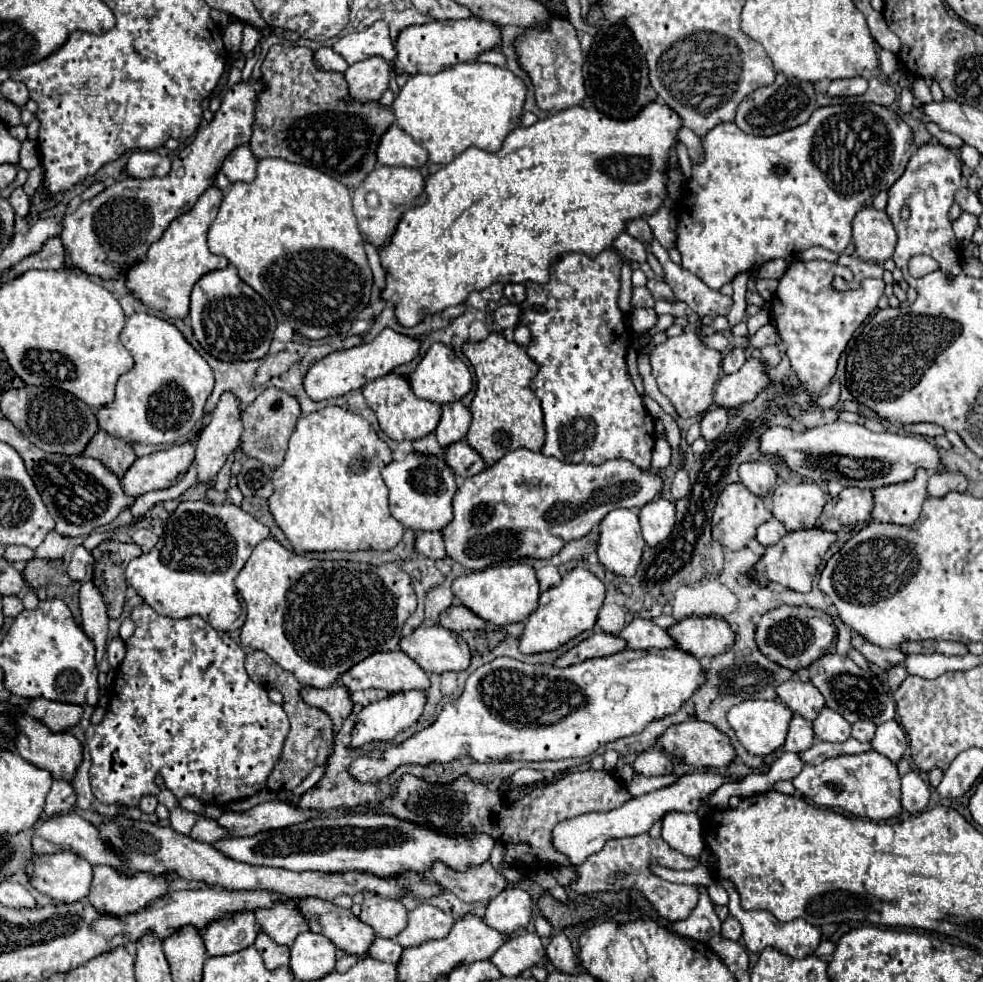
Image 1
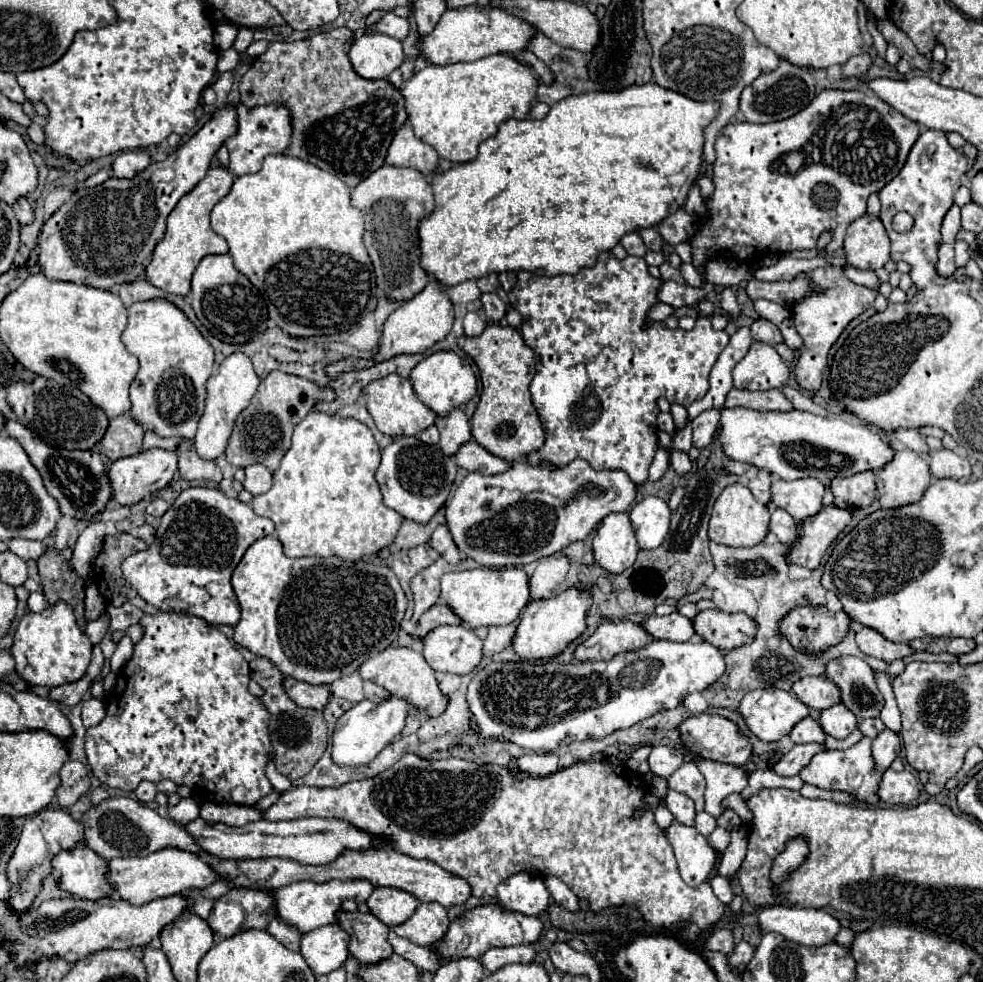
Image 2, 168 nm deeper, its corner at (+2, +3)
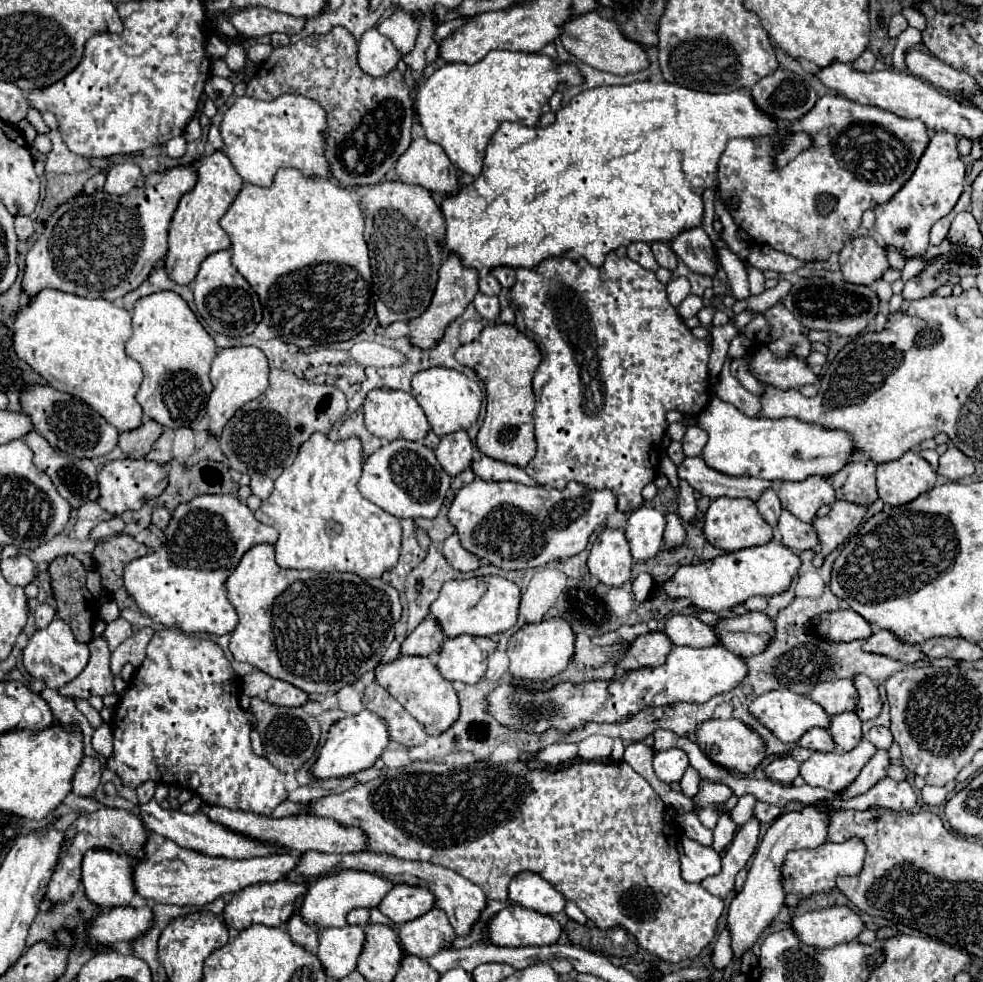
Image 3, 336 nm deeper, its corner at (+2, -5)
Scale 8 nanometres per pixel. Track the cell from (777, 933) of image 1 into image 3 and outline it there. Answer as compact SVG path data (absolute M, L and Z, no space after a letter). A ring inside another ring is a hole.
M831 906L793 916L791 930L807 946L833 948L843 942L853 942L863 930L863 922L847 906Z

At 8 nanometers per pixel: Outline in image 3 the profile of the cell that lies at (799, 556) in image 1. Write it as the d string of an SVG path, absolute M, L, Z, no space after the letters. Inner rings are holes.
M837 500L831 506L831 512L827 516L815 518L811 522L811 526L815 528L817 538L819 538L819 548L813 558L815 568L821 568L825 556L829 556L841 542L845 542L845 538L863 522L865 512L867 512L865 506Z

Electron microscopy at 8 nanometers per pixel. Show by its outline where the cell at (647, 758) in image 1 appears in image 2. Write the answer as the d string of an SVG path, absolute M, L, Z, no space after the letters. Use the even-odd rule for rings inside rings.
M655 746L649 756L651 772L663 778L669 778L677 768L681 768L683 762L685 762L685 756L671 746Z

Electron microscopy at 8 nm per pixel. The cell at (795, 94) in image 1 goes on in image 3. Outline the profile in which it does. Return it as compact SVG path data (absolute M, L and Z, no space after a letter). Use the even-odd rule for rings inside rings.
M777 70L751 88L755 106L775 122L793 122L805 116L817 102L815 90L795 72Z

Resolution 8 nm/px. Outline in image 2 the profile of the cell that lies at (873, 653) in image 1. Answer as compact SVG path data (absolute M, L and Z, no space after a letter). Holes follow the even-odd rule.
M867 626L857 632L857 646L861 648L863 654L881 658L885 662L893 662L897 658L905 658L905 656L913 654L913 648L909 644L889 642L883 634L879 634L877 630L867 628Z

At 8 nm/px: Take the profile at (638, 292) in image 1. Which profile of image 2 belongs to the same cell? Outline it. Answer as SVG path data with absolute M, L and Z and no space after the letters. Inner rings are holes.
M603 252L597 260L597 264L593 268L583 268L577 274L569 276L569 274L559 274L559 276L535 276L531 272L517 272L517 286L509 292L509 302L513 308L519 310L523 322L521 322L521 336L525 340L525 344L529 348L535 350L535 354L539 356L537 360L537 374L531 380L531 396L533 396L533 406L539 412L543 430L545 430L545 444L535 450L531 456L535 460L535 464L539 462L549 462L555 468L563 468L569 462L573 462L575 458L583 458L591 464L591 468L595 470L623 470L631 482L635 486L641 486L647 480L649 474L649 466L653 462L653 446L657 452L657 414L659 414L659 406L657 400L659 398L667 398L669 404L681 404L681 406L689 406L693 400L699 400L707 394L709 390L709 372L711 366L717 362L721 350L727 346L729 342L729 334L725 330L713 330L709 316L699 316L697 324L693 330L685 332L681 328L669 330L665 326L665 322L651 322L647 326L647 312L659 302L657 292L661 288L663 280L661 278L653 278L649 274L649 266L645 262L645 258L635 258L635 256L627 256L623 260L617 260L613 256L613 252Z

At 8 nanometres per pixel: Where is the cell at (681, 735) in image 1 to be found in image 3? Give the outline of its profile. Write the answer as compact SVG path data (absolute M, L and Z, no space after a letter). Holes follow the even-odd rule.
M729 718L729 720L705 720L697 726L695 730L697 736L697 744L699 748L705 752L705 756L709 760L713 760L715 764L739 772L739 774L749 774L753 772L761 760L765 758L765 744L761 738L757 738L755 730L749 730L741 720L737 718Z

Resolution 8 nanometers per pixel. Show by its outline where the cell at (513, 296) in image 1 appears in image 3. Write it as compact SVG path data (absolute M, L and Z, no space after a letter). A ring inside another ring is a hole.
M505 266L493 268L493 276L501 282L501 286L503 286L505 292L515 284L515 270L513 268L505 268Z

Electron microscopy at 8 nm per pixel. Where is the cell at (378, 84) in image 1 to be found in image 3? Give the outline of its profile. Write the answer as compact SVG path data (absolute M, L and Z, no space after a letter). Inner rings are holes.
M377 28L367 30L359 40L359 68L369 76L387 76L395 70L401 60L401 52L395 44L377 32Z

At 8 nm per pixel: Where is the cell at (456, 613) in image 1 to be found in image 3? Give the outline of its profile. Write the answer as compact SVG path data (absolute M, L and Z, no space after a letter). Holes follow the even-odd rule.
M427 616L401 644L401 654L415 654L415 656L431 656L439 652L441 644L445 640L445 632L441 624Z

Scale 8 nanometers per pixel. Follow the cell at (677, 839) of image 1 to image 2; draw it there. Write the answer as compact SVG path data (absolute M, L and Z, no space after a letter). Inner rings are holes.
M673 822L665 834L675 850L681 878L689 886L699 886L709 880L717 864L717 852L711 848L709 840L699 834L697 828L683 826L679 822Z

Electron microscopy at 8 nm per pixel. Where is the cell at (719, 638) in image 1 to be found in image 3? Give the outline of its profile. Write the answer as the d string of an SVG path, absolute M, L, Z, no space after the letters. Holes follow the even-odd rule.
M745 612L741 616L723 618L713 624L719 644L737 656L755 656L765 650L769 638L773 638L773 620L763 612Z

